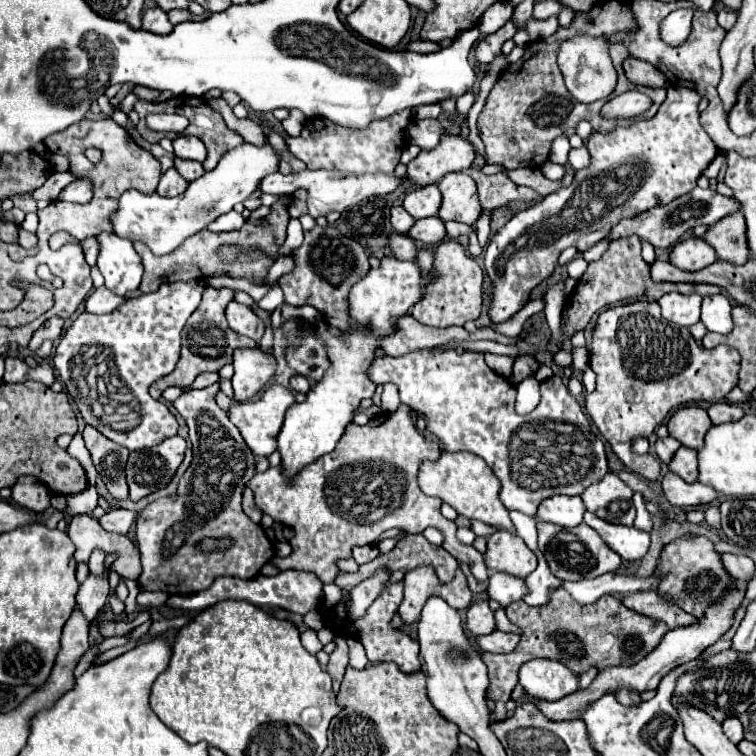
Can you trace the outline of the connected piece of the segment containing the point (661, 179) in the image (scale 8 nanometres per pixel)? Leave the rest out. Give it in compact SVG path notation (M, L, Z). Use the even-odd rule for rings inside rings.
M667 86L667 98L659 106L659 112L651 120L637 120L631 126L617 126L611 134L593 132L585 146L591 152L591 166L585 170L577 170L569 188L561 188L533 208L527 208L515 214L489 242L485 248L485 274L493 282L493 296L489 306L489 316L493 322L503 322L511 318L517 310L521 310L529 302L531 290L543 282L557 266L559 254L575 246L579 252L595 246L603 238L609 236L609 230L621 222L621 218L633 218L633 214L651 210L653 206L669 204L671 200L685 196L697 186L697 178L717 156L717 148L709 134L703 130L699 122L697 106L701 100L696 90Z

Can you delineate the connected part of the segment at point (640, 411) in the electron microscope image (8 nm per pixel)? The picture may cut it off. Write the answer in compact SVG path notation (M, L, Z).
M631 302L621 304L600 314L592 334L590 367L596 374L596 388L587 394L587 412L599 432L605 436L613 452L619 456L619 460L633 472L641 474L647 480L657 480L661 466L659 460L651 454L637 456L631 452L631 440L635 436L649 436L663 420L665 416L685 402L719 402L723 400L731 388L737 386L737 374L741 358L737 350L729 346L717 346L713 350L707 350L695 342L689 328L673 326L671 322L665 322L661 318L661 310L657 302Z

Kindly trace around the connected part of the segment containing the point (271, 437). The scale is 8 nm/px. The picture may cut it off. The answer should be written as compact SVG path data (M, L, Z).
M279 384L271 386L265 390L265 394L257 402L243 402L243 404L233 404L229 408L229 418L231 422L239 428L245 444L251 448L255 456L269 456L275 450L275 436L279 434L279 428L283 424L285 410L295 404L295 396L289 388L283 388Z

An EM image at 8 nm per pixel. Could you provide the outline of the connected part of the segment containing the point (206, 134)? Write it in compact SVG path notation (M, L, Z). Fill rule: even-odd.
M171 98L161 104L151 104L151 112L175 112L189 118L189 128L185 134L197 136L207 146L207 158L203 162L205 170L213 170L227 150L243 144L243 138L225 126L221 114L213 112L199 98L195 102L189 98Z

